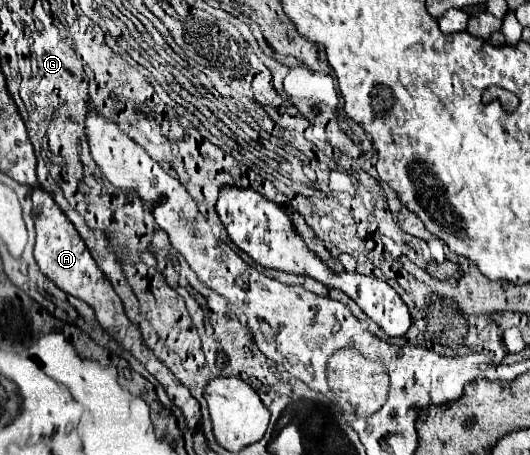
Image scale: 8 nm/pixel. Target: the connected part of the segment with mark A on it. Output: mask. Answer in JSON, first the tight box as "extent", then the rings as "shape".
{"extent":[33,190,121,304],"shape":[[[37,190],[33,192],[33,218],[35,218],[35,230],[37,230],[37,240],[35,240],[35,260],[41,268],[41,272],[55,282],[63,292],[83,300],[89,304],[89,298],[97,298],[99,302],[115,302],[121,300],[111,282],[105,278],[105,274],[97,268],[95,260],[91,258],[83,238],[79,236],[79,232],[73,228],[73,224],[67,220],[67,216],[63,214],[63,210],[55,204],[55,200],[43,192]]]}

